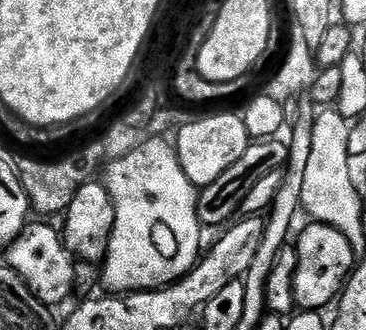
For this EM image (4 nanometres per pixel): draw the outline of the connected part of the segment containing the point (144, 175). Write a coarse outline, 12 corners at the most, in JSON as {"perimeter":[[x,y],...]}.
{"perimeter":[[170,141],[105,167],[101,282],[122,296],[201,257],[199,190]]}

